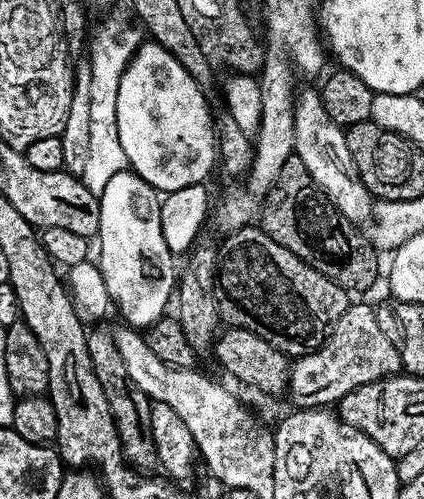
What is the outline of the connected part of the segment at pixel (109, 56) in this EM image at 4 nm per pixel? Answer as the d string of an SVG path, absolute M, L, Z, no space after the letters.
M126 17L108 18L95 33L93 30L88 41L88 60L92 75L90 84L92 87L92 121L88 161L84 163L84 171L80 174L80 179L88 187L88 191L99 195L104 191L104 187L108 187L108 179L112 179L112 175L121 173L127 168L126 156L120 147L116 127L116 91L120 87L120 79L124 71L130 66L134 53L144 41L143 30L130 17L129 19Z

